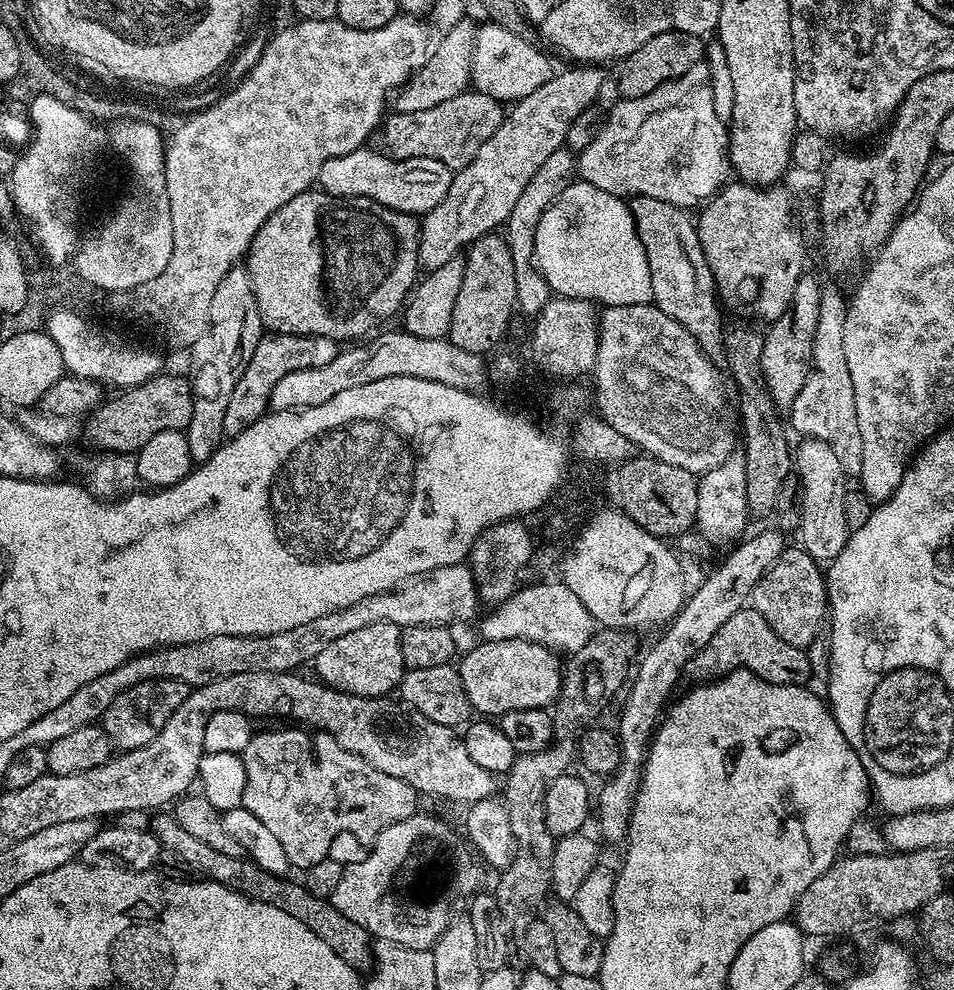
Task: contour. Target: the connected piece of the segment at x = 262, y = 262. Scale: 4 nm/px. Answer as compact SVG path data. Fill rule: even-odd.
M309 190L290 198L286 206L274 210L270 218L258 230L256 237L252 239L246 253L246 267L250 274L250 282L254 290L254 298L258 302L260 317L265 329L269 333L290 334L291 336L321 336L337 342L356 342L367 334L371 328L379 329L383 320L388 320L392 315L401 311L402 305L407 301L414 285L417 283L420 267L420 220L413 213L390 210L382 206L377 200L371 200L365 196L332 196L323 190Z

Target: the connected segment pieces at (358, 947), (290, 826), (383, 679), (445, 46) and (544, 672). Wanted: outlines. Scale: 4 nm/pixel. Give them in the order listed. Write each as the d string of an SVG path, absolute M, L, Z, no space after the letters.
M160 810L151 817L150 830L158 838L161 849L186 862L186 866L197 877L213 880L230 890L234 890L243 896L249 896L251 900L266 902L266 906L274 906L277 910L282 910L286 914L298 918L302 926L310 926L313 934L318 934L342 962L346 962L350 967L357 970L371 969L372 963L372 946L373 941L370 939L366 930L358 926L358 922L350 922L346 914L338 914L338 910L333 906L331 899L315 896L306 890L303 883L296 884L289 878L274 876L259 868L254 861L249 860L247 855L235 856L234 854L222 854L212 847L206 846L206 842L201 842L198 838L192 837L186 829L176 820L175 815L168 810Z
M300 726L280 727L284 728L276 728L273 732L257 731L242 753L246 766L242 806L274 833L282 850L286 850L286 858L293 869L303 870L314 866L314 862L328 859L330 842L334 842L338 834L349 832L359 840L372 842L378 834L382 834L382 830L386 830L386 826L402 822L402 818L410 818L418 811L418 794L402 782L402 778L390 778L390 774L374 770L374 766L358 758L358 754L342 750L330 734L305 730Z
M378 622L337 638L335 642L330 642L330 646L326 646L326 650L316 655L315 675L331 688L355 696L388 696L395 693L406 671L402 658L401 631L396 624Z
M468 18L459 20L453 28L447 29L441 35L444 36L441 40L439 37L438 43L433 47L430 59L422 67L417 68L412 73L412 77L395 93L395 111L414 114L414 110L430 110L430 106L438 106L440 103L448 101L449 98L462 94L469 87L472 78L472 55L474 54L474 46L476 45L477 29L477 25L475 23L471 24L470 20Z
M486 640L476 642L476 645L462 656L459 657L461 660L458 671L473 713L484 718L499 718L510 710L547 709L555 705L556 696L560 693L562 660L553 649L529 640Z

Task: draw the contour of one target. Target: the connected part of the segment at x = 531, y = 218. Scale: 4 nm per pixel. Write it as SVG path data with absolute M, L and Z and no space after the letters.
M561 150L550 154L550 158L546 158L546 163L543 166L538 166L538 174L534 174L534 178L530 178L530 182L526 182L526 190L522 190L521 196L518 197L517 204L514 205L514 210L510 210L510 218L506 225L506 239L512 257L514 258L514 278L516 279L516 302L519 311L522 313L529 312L529 317L535 318L542 310L542 306L546 306L546 302L551 300L554 293L548 287L546 278L539 269L536 268L536 257L534 256L534 236L538 230L538 222L542 222L542 214L546 214L548 207L558 199L562 194L562 190L566 190L566 186L570 186L578 176L578 160L571 151Z

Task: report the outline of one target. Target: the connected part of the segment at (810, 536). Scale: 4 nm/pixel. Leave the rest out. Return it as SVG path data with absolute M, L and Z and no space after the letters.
M801 439L794 448L794 472L800 482L800 497L802 498L802 518L798 529L799 547L805 548L818 562L830 562L840 553L842 546L846 546L849 531L846 526L844 513L844 494L846 491L846 477L834 450L827 440Z

